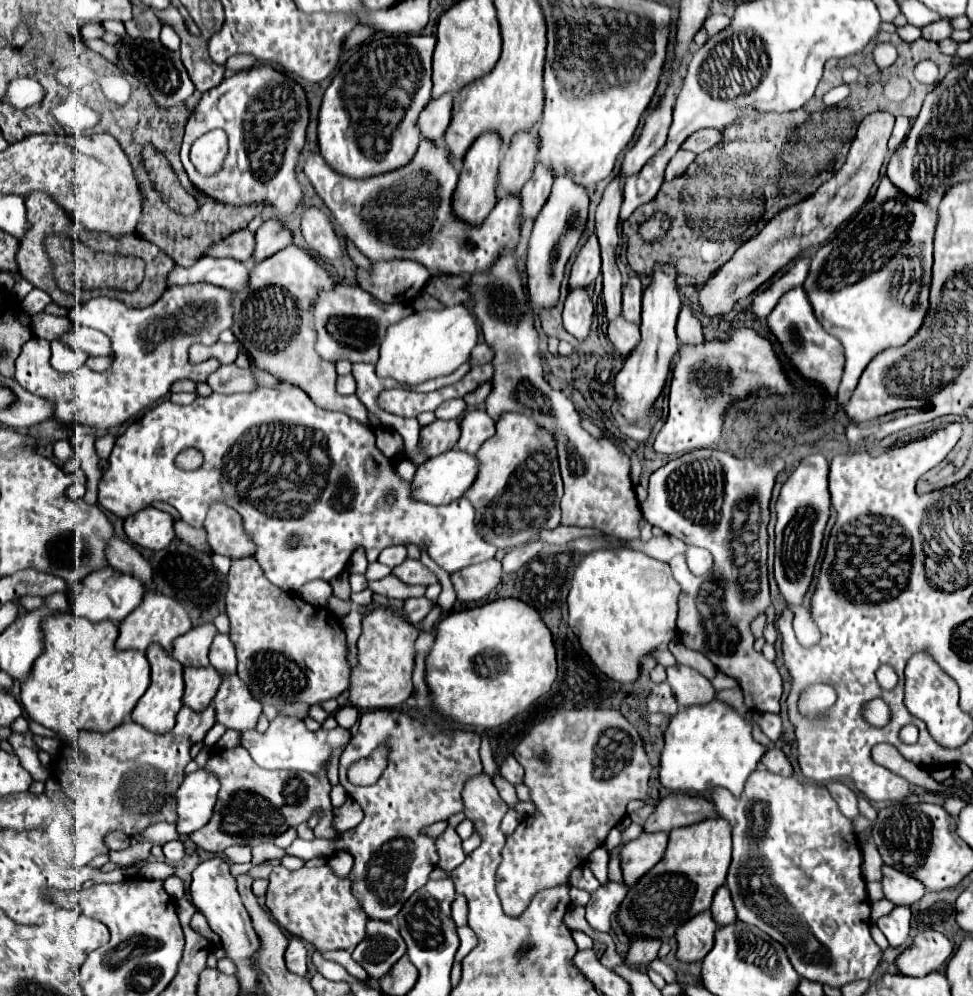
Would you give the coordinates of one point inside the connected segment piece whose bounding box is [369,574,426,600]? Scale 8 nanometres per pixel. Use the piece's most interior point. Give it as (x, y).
(391, 587)

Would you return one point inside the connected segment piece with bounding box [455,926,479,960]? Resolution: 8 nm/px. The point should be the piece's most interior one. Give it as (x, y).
(468, 939)

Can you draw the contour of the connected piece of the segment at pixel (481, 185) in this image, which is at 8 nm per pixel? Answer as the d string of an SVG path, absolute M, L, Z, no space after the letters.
M489 132L489 134L483 134L479 136L473 146L469 148L469 152L465 154L465 160L463 160L463 168L461 168L461 174L459 174L459 182L457 182L457 188L453 192L453 198L451 198L451 208L453 208L453 214L455 218L463 220L465 224L471 224L471 226L479 226L483 224L483 220L489 216L491 208L495 206L497 202L497 184L495 184L495 176L497 176L497 168L499 168L499 160L501 160L501 140L497 134Z

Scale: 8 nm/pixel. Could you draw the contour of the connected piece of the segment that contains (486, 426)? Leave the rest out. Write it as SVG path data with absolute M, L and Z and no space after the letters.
M471 410L461 420L461 438L457 442L457 450L475 454L479 446L495 434L495 422L487 416L485 410Z

